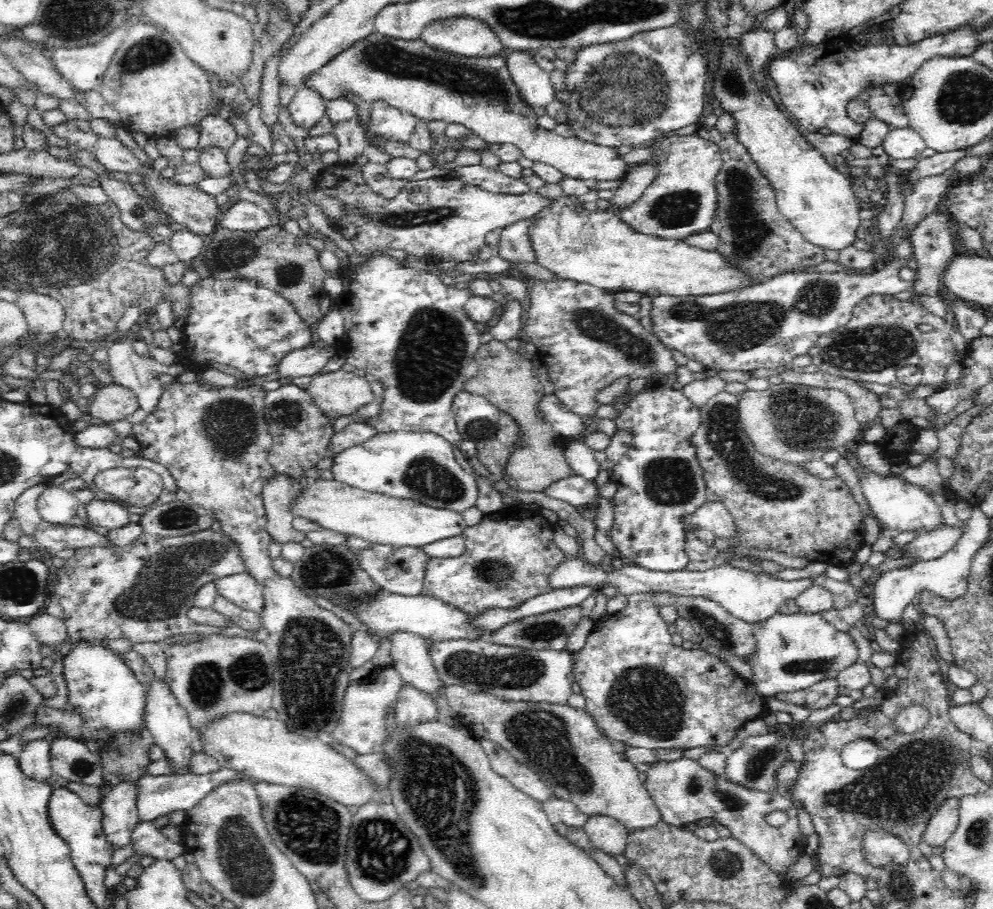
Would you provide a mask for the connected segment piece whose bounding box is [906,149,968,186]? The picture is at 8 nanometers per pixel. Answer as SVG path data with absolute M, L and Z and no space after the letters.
M968 149L953 150L950 152L934 153L929 157L922 157L916 166L906 176L906 183L914 184L921 178L938 176L953 168L954 163L966 156Z

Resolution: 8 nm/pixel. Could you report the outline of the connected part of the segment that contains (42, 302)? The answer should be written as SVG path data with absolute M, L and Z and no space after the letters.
M16 291L16 305L26 317L28 330L32 333L60 334L63 328L63 309L60 303L33 291Z

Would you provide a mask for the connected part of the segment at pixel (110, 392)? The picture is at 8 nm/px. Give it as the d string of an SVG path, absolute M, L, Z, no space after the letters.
M119 385L100 388L89 405L87 418L99 418L105 423L124 420L139 407L134 393Z

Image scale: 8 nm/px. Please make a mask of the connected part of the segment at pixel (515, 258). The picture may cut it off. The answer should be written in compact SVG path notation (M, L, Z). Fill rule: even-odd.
M544 212L537 216L532 216L528 220L520 220L516 224L507 226L500 232L500 240L498 240L498 256L502 260L506 260L510 266L512 264L530 264L534 262L536 255L530 249L530 241L528 241L528 227L539 219Z

